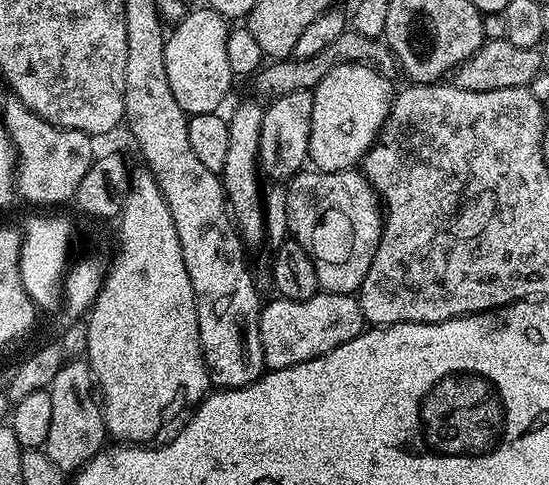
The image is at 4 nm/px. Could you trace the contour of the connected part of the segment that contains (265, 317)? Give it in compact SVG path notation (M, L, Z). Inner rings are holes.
M319 292L315 296L311 296L311 300L291 300L280 296L273 296L270 302L266 301L261 308L261 314L257 318L259 324L259 340L263 344L263 360L269 370L282 370L283 368L291 368L295 364L303 364L307 360L315 360L319 356L323 356L327 352L331 352L335 348L339 348L339 344L347 344L347 340L355 340L355 336L359 336L366 329L367 323L363 312L361 311L360 301L352 294L327 294Z

